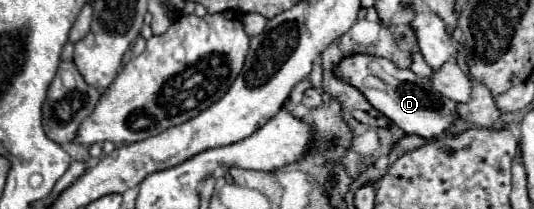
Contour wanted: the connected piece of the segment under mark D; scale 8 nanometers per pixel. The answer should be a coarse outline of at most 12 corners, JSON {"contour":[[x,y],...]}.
{"contour":[[343,57],[335,77],[405,133],[441,135],[451,99],[385,57]]}

